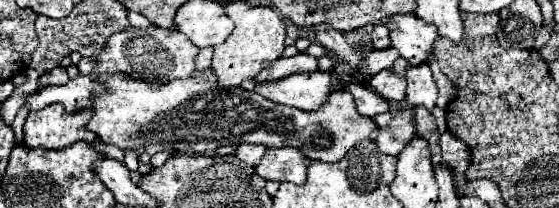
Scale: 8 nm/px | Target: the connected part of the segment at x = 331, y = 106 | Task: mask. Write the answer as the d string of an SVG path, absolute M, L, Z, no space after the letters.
M79 74L77 78L69 80L65 86L49 86L35 94L31 94L25 102L29 110L41 110L51 104L63 104L67 112L91 108L93 116L87 128L95 132L101 142L115 144L121 150L135 150L137 154L157 154L161 150L177 150L181 154L209 154L217 150L223 144L229 144L231 140L243 138L247 134L249 144L263 144L267 148L271 146L293 146L299 148L309 160L321 160L321 162L337 162L341 160L349 148L357 146L363 140L373 140L377 136L377 126L373 118L361 116L355 110L353 96L347 90L335 90L329 94L327 102L319 110L303 112L289 106L279 106L267 98L261 98L253 90L245 88L223 88L217 82L215 74L209 74L205 78L185 78L185 80L171 80L171 82L145 82L145 80L133 80L123 74L113 76L101 76L99 80L91 80L85 74Z

